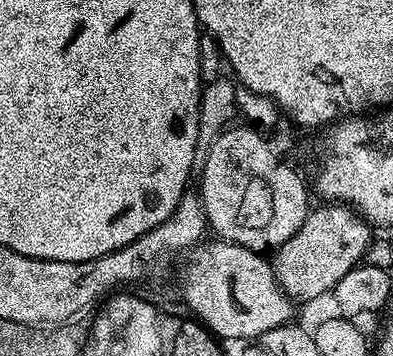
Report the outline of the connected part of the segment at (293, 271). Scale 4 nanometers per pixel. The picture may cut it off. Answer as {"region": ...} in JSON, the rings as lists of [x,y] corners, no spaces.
{"region":[[[322,203],[307,213],[300,231],[283,243],[273,254],[272,264],[278,286],[287,297],[298,301],[314,301],[329,294],[342,279],[363,264],[372,242],[372,226],[348,205]]]}

